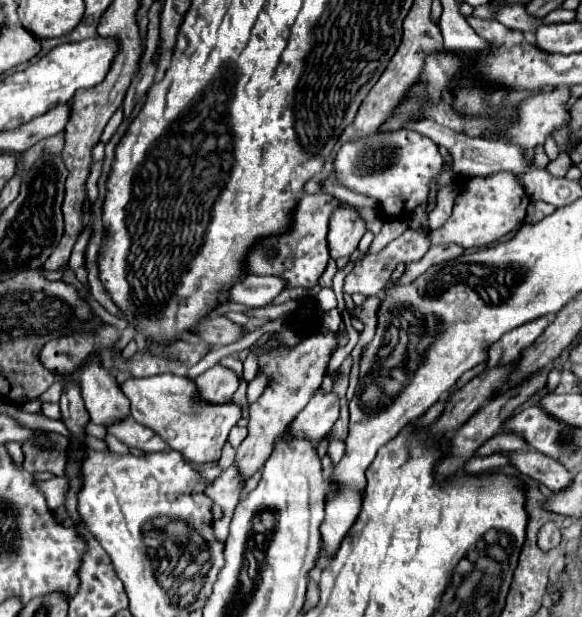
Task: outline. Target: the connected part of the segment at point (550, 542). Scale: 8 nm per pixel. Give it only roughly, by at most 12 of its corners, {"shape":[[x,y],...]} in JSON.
{"shape":[[548,521],[538,531],[538,547],[550,551],[560,545],[560,527]]}

